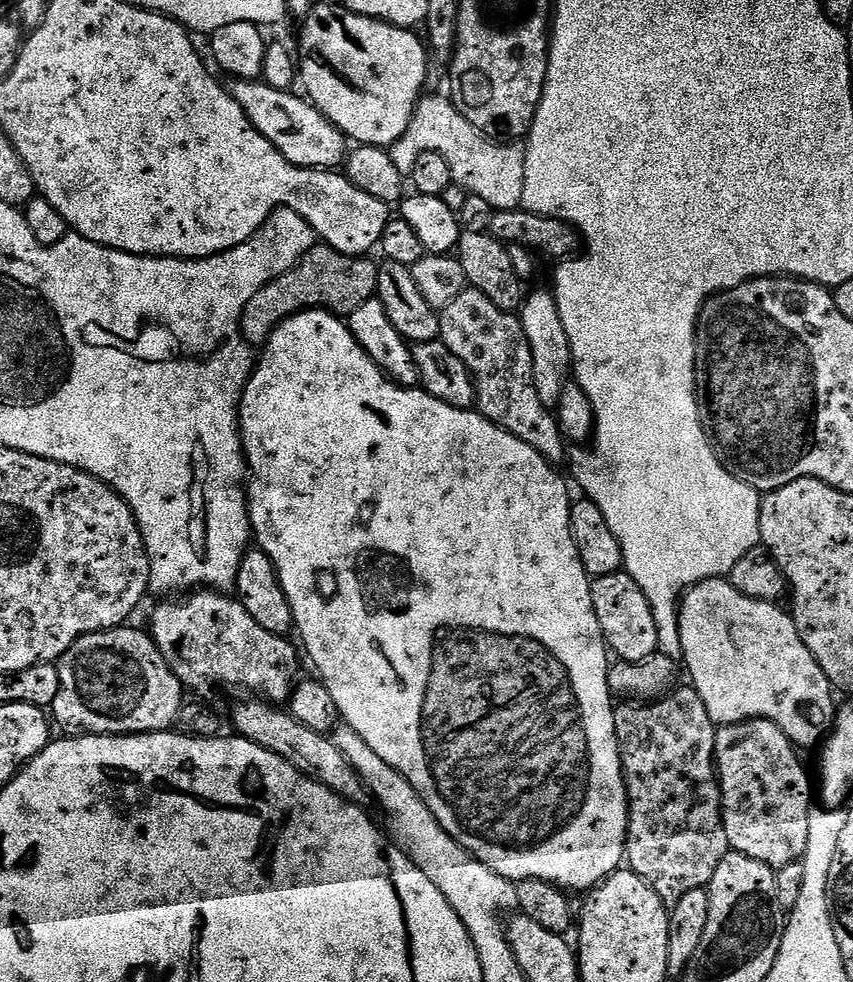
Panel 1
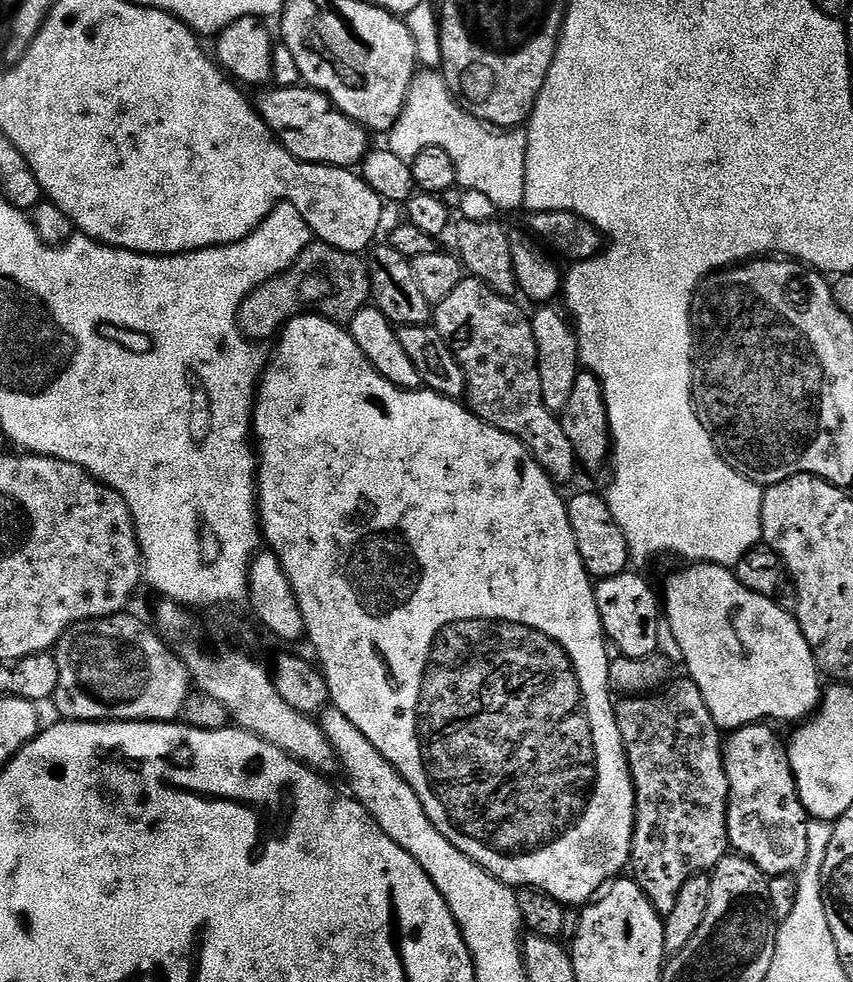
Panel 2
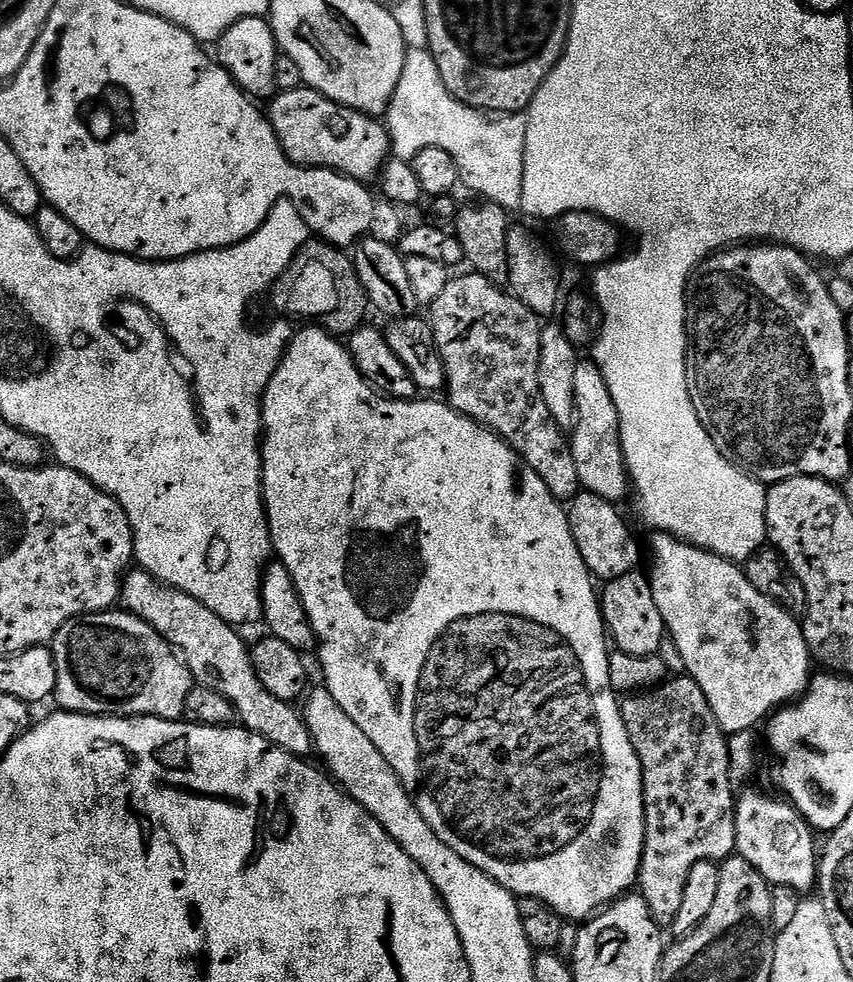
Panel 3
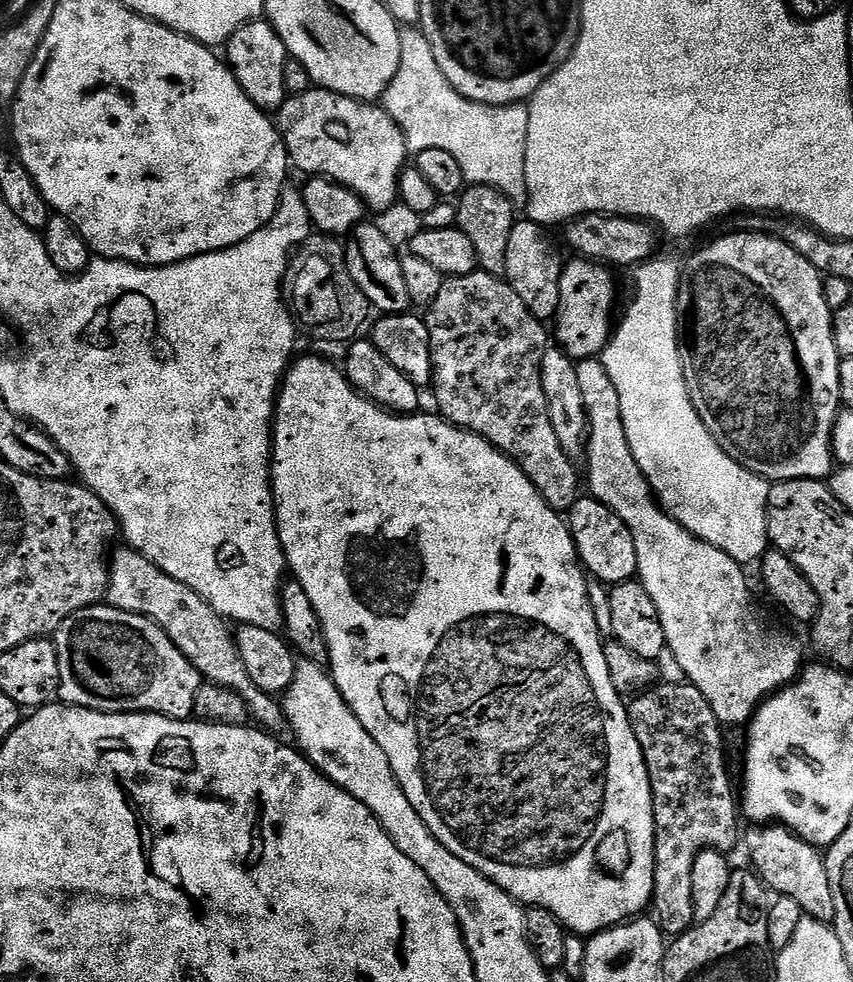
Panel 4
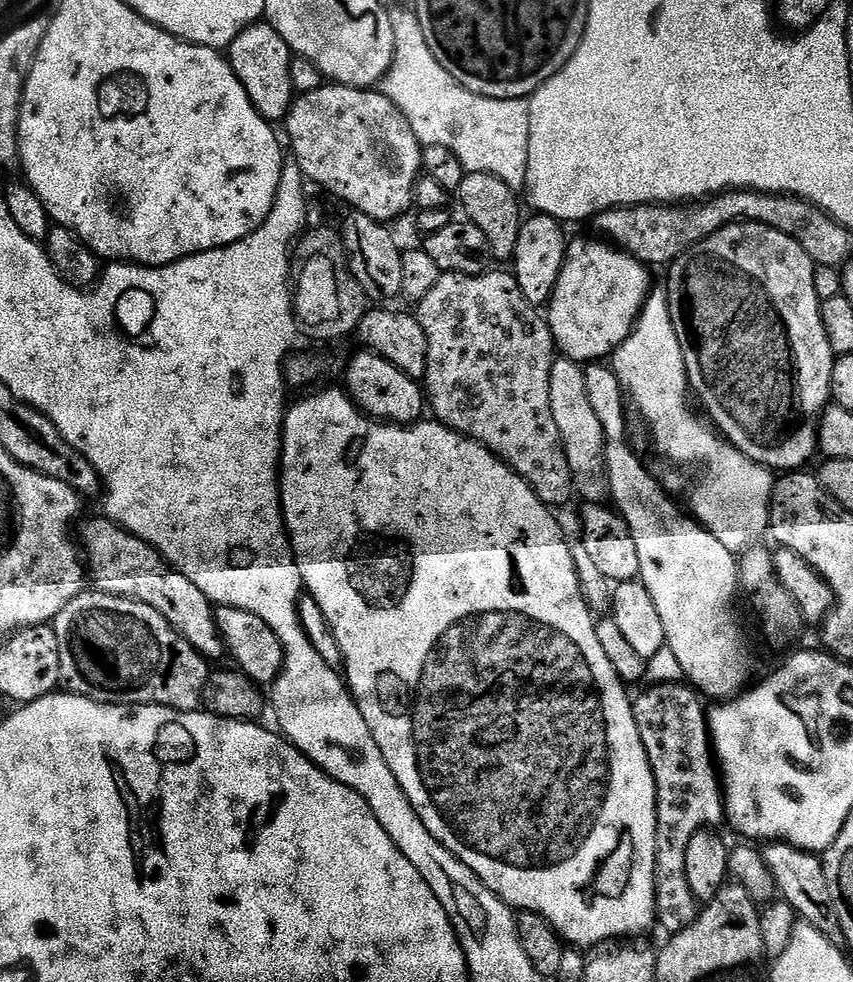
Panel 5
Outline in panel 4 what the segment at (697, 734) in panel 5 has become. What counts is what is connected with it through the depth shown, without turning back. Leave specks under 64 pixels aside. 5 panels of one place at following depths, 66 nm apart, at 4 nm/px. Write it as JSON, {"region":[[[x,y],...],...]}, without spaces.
{"region":[[[657,683],[648,689],[647,692],[641,692],[628,704],[628,717],[632,723],[634,734],[638,738],[638,742],[644,751],[644,761],[648,767],[650,774],[650,786],[652,787],[652,813],[654,814],[654,822],[656,823],[656,841],[654,842],[654,884],[652,890],[651,911],[654,913],[654,919],[660,926],[661,932],[665,937],[675,938],[684,935],[689,928],[693,927],[694,921],[694,900],[693,891],[690,890],[690,870],[694,870],[694,858],[698,858],[698,854],[703,852],[705,848],[713,846],[725,846],[724,844],[737,843],[738,837],[741,835],[742,828],[736,825],[736,808],[738,812],[738,796],[732,793],[732,780],[728,777],[728,760],[724,757],[724,736],[720,719],[714,714],[714,710],[710,710],[710,702],[706,702],[706,698],[690,683],[682,684],[666,684]]]}

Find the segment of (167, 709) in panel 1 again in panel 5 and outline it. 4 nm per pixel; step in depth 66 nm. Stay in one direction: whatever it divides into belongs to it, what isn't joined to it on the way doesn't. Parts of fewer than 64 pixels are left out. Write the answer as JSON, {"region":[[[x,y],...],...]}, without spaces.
{"region":[[[86,590],[56,615],[54,627],[58,634],[58,658],[62,658],[60,679],[71,695],[85,696],[99,704],[161,704],[180,712],[194,712],[201,707],[210,675],[209,661],[178,635],[158,610],[121,596]]]}

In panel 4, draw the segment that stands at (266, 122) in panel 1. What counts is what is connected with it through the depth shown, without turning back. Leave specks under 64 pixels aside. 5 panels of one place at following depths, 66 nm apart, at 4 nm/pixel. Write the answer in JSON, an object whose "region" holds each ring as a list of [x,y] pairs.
{"region":[[[313,86],[302,95],[289,96],[288,99],[284,101],[284,104],[280,109],[278,109],[278,127],[280,130],[280,135],[284,138],[284,145],[288,151],[288,159],[290,161],[291,167],[295,169],[295,171],[297,168],[298,171],[305,172],[305,177],[327,178],[334,181],[335,184],[341,184],[343,188],[348,188],[354,195],[360,197],[360,199],[364,201],[365,205],[367,205],[371,211],[373,208],[373,213],[376,214],[386,211],[393,204],[397,203],[400,194],[400,175],[404,173],[404,169],[409,163],[410,153],[408,150],[408,143],[402,134],[402,130],[394,122],[394,118],[390,118],[390,114],[379,103],[355,100],[349,96],[343,96],[337,92],[331,92],[325,88],[317,88]]]}

